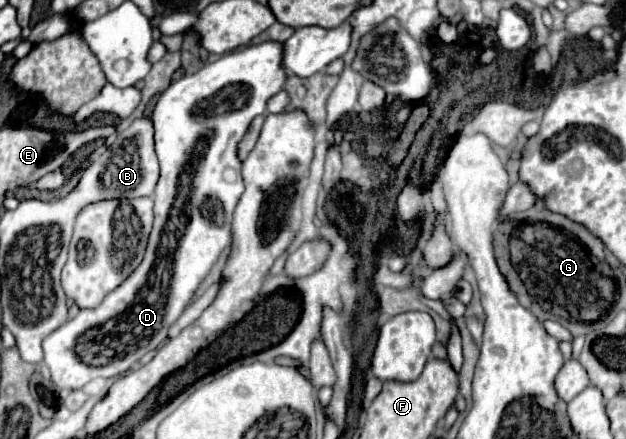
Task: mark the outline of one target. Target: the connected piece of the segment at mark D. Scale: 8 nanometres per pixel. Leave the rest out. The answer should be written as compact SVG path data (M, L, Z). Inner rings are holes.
M268 41L262 45L248 45L242 51L228 53L218 61L208 63L194 75L182 77L160 95L152 111L160 179L154 191L154 227L148 239L144 261L118 289L108 293L96 309L82 309L74 319L66 321L44 339L44 363L50 369L52 381L60 389L82 389L96 377L118 377L138 363L148 351L156 349L168 337L168 327L182 315L190 297L218 261L220 253L232 245L232 213L240 195L244 193L238 145L252 119L260 113L266 113L266 101L282 89L286 73L280 61L282 43ZM198 145L202 149L198 157L194 157ZM184 173L190 177L190 191L184 203L176 203Z

